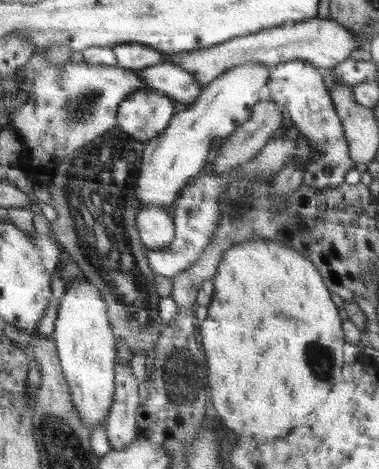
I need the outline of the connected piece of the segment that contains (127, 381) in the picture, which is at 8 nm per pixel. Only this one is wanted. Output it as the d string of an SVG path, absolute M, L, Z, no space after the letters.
M119 357L117 360L117 404L113 404L113 416L106 420L106 433L112 450L123 450L137 439L140 378L132 371L132 361L121 361Z

